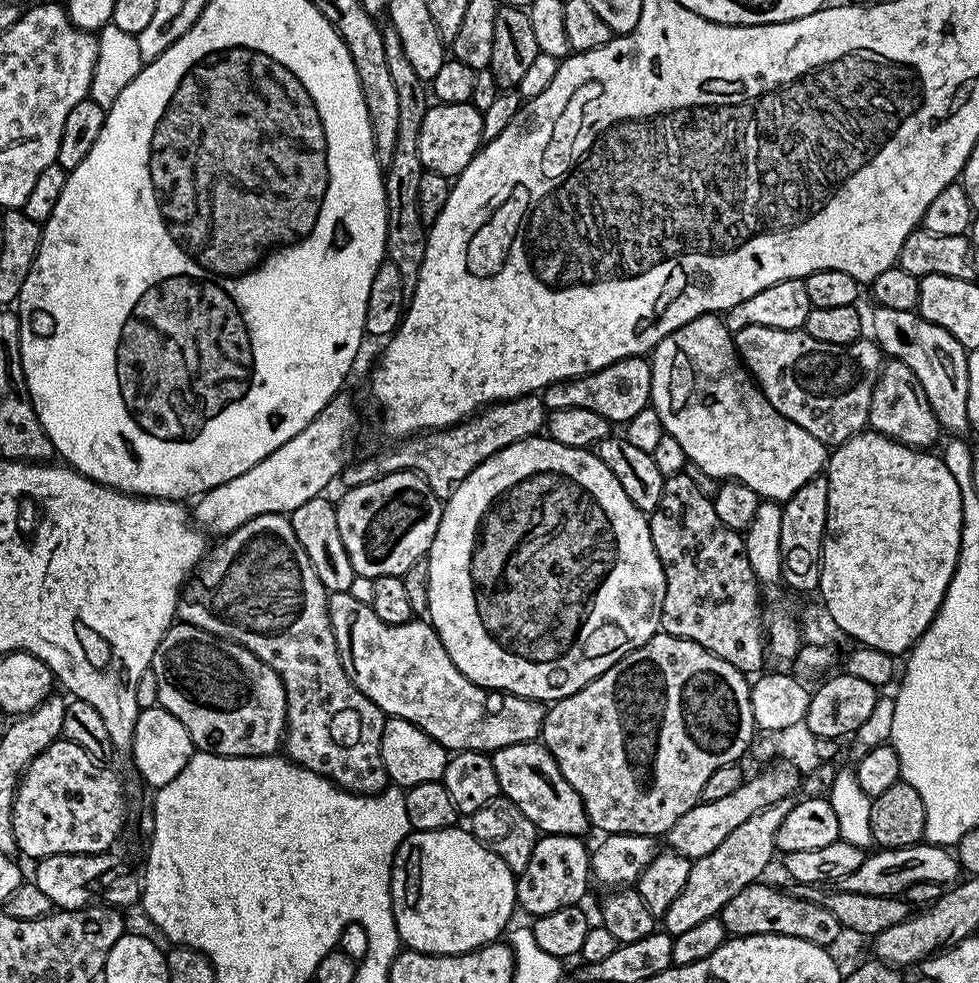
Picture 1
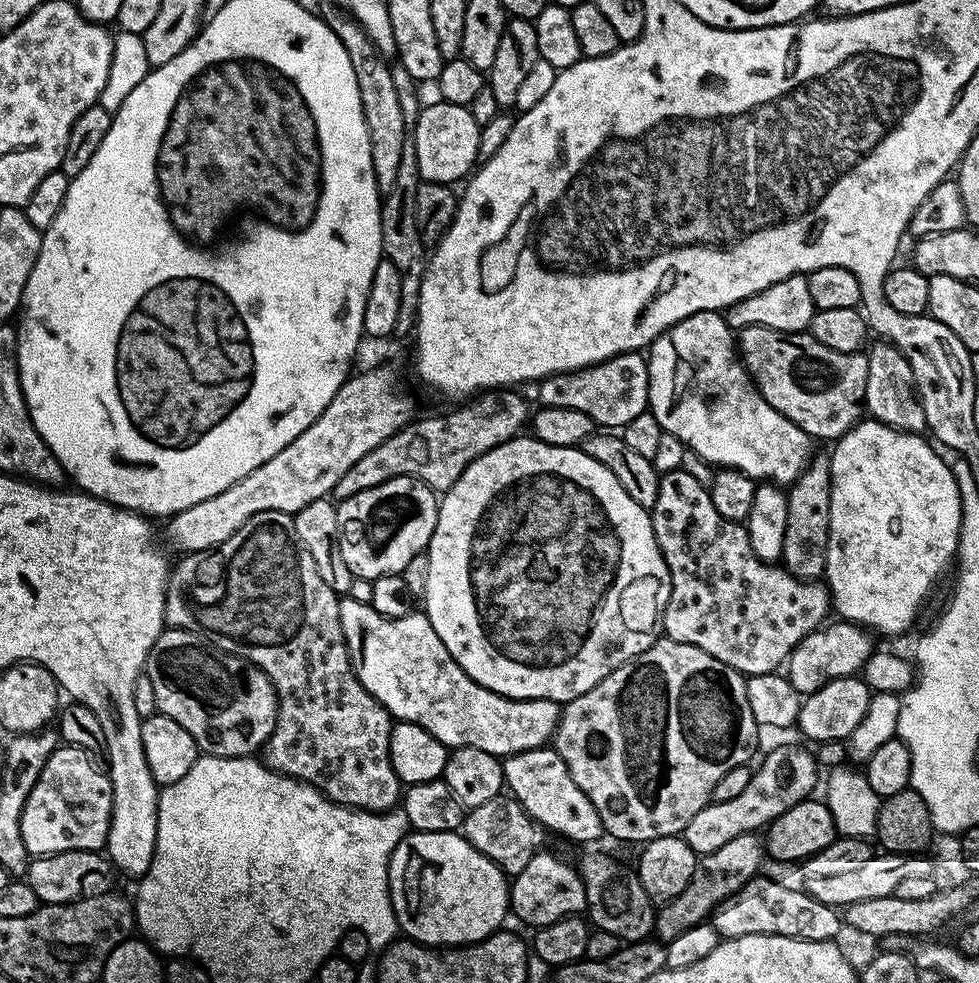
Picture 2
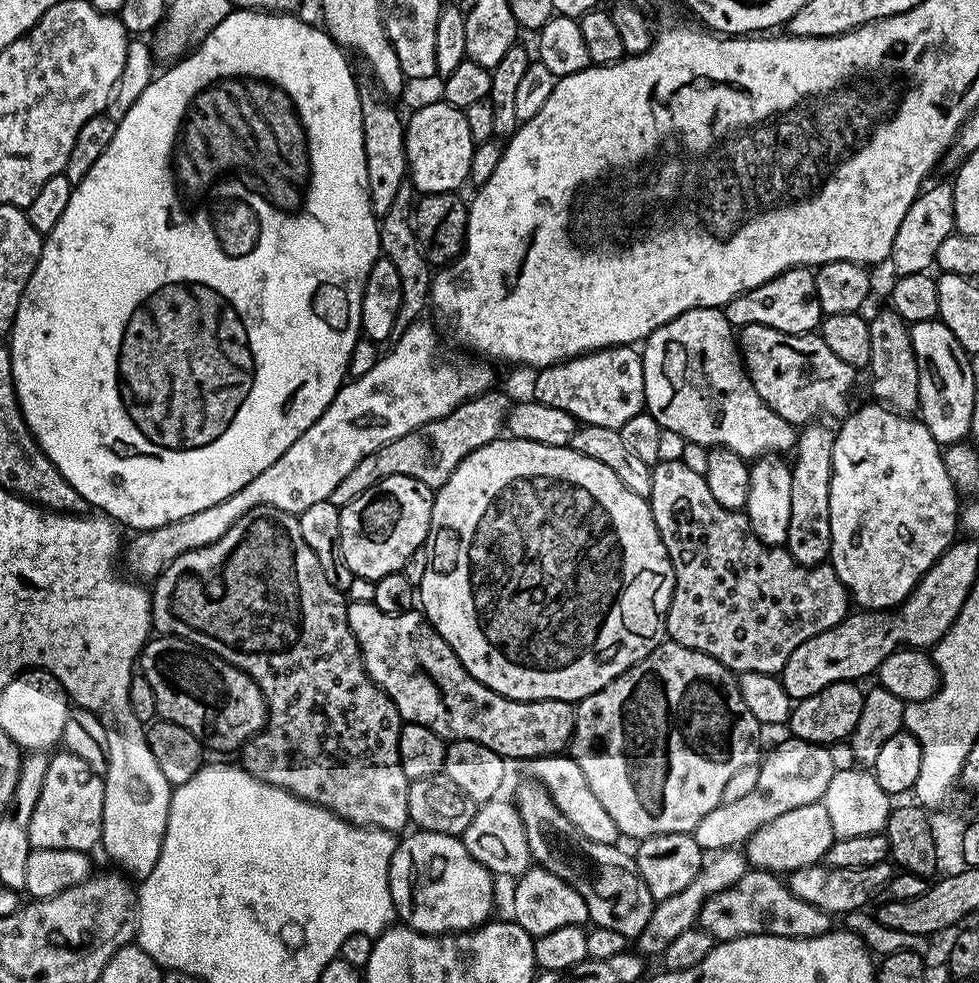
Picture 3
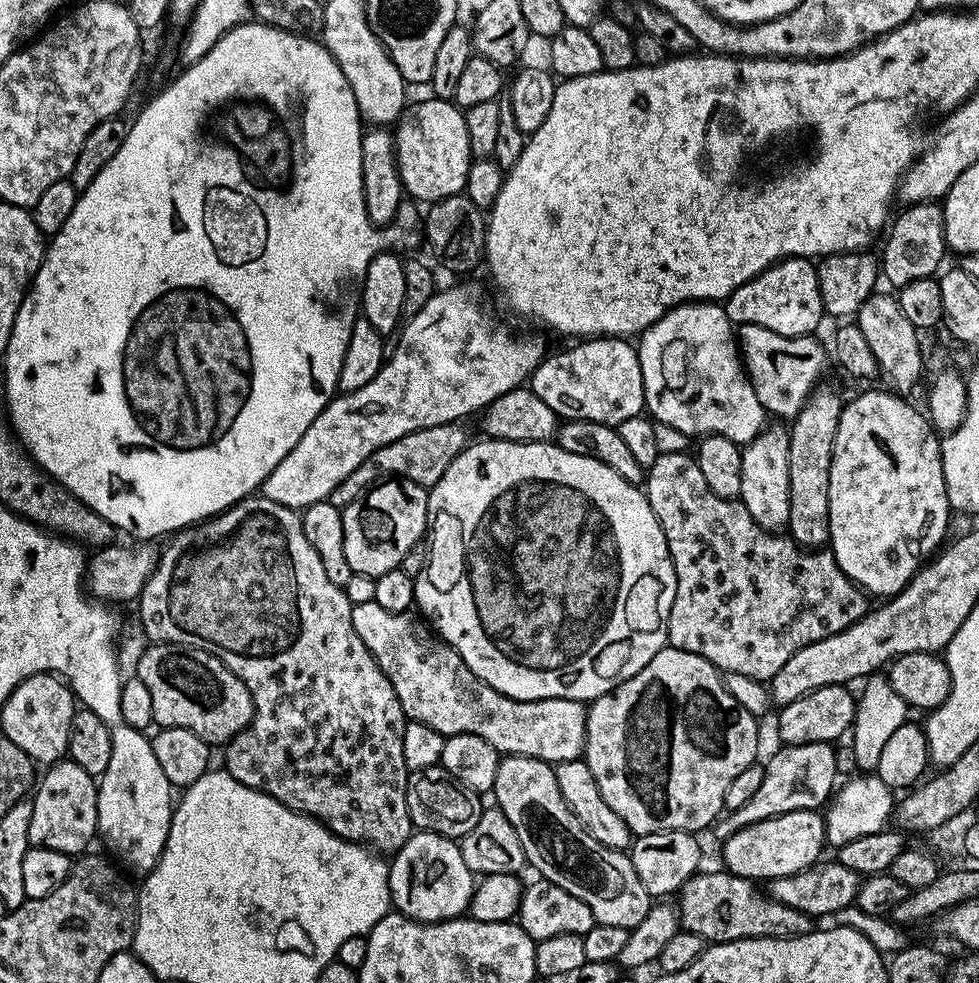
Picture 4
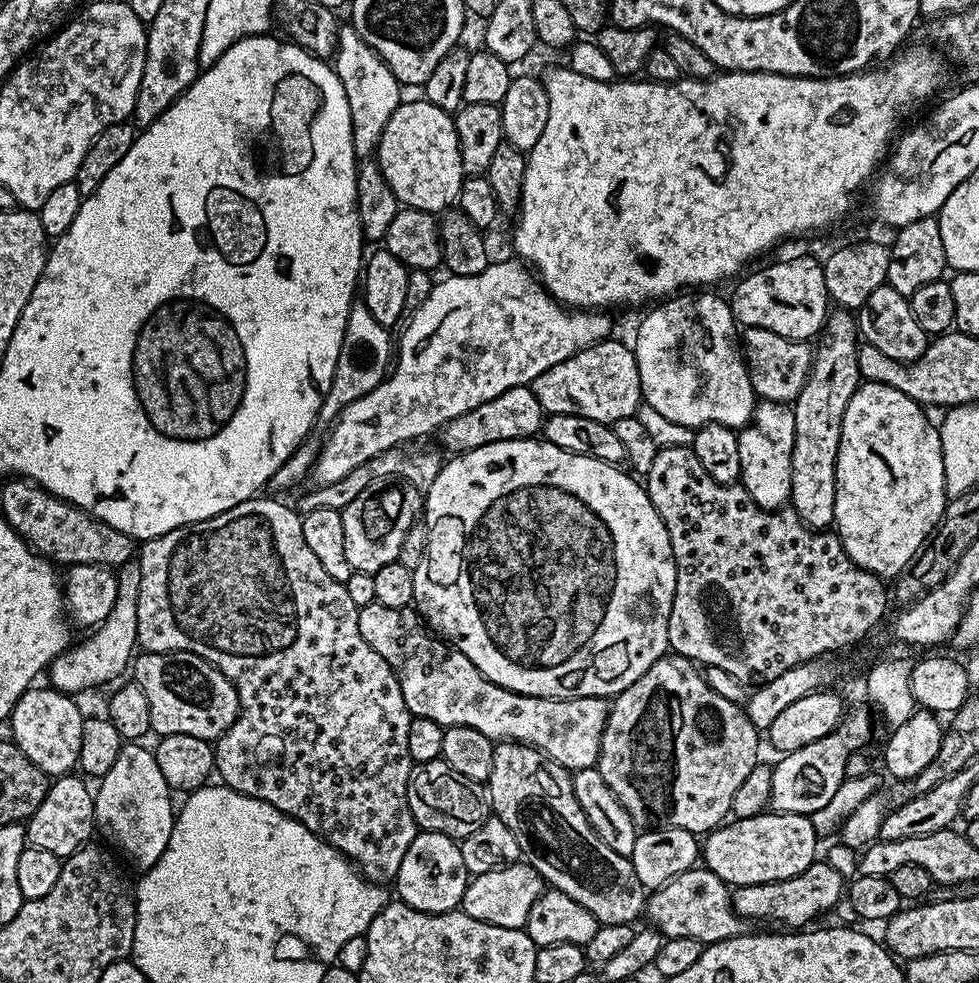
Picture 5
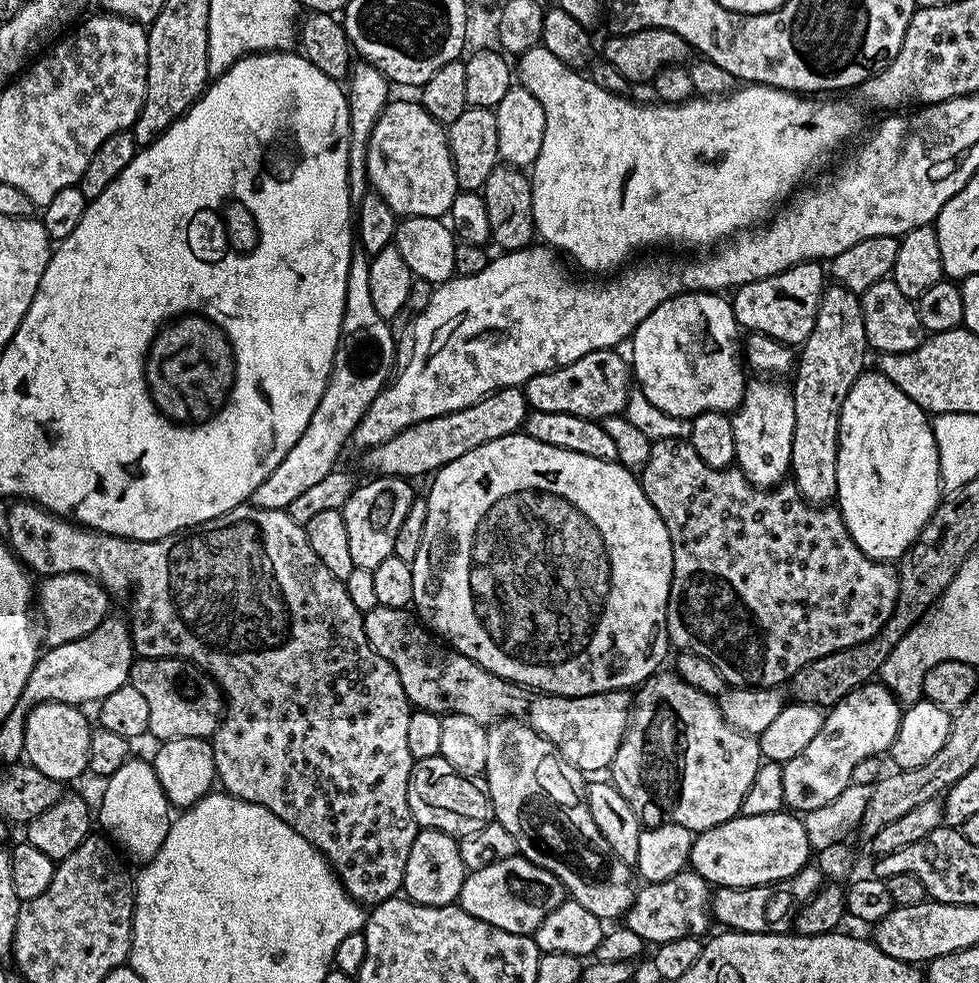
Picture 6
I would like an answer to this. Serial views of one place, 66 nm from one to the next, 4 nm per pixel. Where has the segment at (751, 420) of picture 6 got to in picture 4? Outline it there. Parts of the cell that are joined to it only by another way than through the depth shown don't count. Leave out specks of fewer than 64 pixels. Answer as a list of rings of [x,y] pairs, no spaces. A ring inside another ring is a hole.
[[[765,427],[758,435],[742,448],[742,490],[740,503],[750,510],[750,518],[758,522],[766,532],[776,532],[788,523],[790,502],[788,483],[790,482],[789,429]]]

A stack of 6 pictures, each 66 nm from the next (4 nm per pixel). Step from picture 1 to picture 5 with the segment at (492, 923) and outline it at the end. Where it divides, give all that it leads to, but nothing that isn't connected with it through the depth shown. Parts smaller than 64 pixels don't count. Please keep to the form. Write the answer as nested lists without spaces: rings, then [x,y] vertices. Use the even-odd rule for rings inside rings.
[[[417,831],[394,881],[401,901],[419,912],[451,912],[461,907],[470,874],[462,862],[459,843],[437,832]]]

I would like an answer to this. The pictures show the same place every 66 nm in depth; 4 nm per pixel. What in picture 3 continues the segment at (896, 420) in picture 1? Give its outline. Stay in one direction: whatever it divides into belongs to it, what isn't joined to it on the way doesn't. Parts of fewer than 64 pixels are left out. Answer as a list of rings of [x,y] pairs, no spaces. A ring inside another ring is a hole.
[[[891,310],[871,317],[870,362],[867,371],[872,372],[872,392],[877,401],[886,408],[901,414],[912,414],[919,409],[918,362],[915,361],[914,346],[911,345],[909,325],[898,313]]]

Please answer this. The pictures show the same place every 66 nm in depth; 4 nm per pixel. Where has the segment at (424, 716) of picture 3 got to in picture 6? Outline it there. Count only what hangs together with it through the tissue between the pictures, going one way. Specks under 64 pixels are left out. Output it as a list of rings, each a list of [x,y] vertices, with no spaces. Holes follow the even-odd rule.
[[[379,607],[365,612],[364,629],[370,646],[378,650],[378,654],[382,654],[382,658],[386,658],[394,666],[402,682],[402,690],[406,690],[409,705],[437,714],[450,712],[466,714],[466,718],[474,718],[474,722],[485,726],[501,718],[522,720],[542,738],[550,741],[566,758],[566,762],[573,764],[579,772],[591,774],[591,772],[600,772],[603,768],[604,771],[611,769],[614,754],[624,741],[625,734],[628,733],[628,721],[634,703],[631,691],[599,692],[589,696],[554,696],[525,688],[523,684],[511,684],[509,680],[495,676],[457,652],[455,648],[441,642],[411,611],[403,608]]]

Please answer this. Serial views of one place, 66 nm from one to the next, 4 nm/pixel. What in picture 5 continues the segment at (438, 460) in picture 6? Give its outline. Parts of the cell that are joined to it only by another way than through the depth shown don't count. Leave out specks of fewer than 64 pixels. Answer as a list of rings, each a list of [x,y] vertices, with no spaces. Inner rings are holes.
[[[531,387],[511,388],[498,394],[498,398],[490,398],[490,402],[482,402],[482,406],[474,406],[474,410],[466,410],[466,414],[458,414],[458,418],[446,422],[439,429],[438,444],[445,453],[459,454],[478,450],[478,446],[490,446],[490,442],[526,440],[543,429],[545,415],[544,407],[532,393]]]

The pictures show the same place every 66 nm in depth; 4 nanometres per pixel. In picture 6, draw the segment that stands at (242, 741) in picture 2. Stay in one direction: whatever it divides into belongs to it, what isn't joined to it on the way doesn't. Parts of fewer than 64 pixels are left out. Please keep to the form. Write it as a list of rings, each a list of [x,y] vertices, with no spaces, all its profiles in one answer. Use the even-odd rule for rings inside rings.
[[[140,658],[132,666],[130,683],[146,697],[150,709],[147,735],[157,736],[163,742],[174,738],[211,737],[219,726],[224,710],[224,697],[220,687],[207,672],[188,660]]]

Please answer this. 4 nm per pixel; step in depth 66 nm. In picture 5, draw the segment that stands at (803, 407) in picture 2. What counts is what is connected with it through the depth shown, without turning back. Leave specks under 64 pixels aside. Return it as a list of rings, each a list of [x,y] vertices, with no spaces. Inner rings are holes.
[[[744,328],[742,355],[757,397],[760,400],[770,400],[773,404],[788,404],[795,401],[806,382],[808,371],[812,368],[814,348],[811,343],[802,340],[782,338],[782,334],[774,334],[774,330]]]

